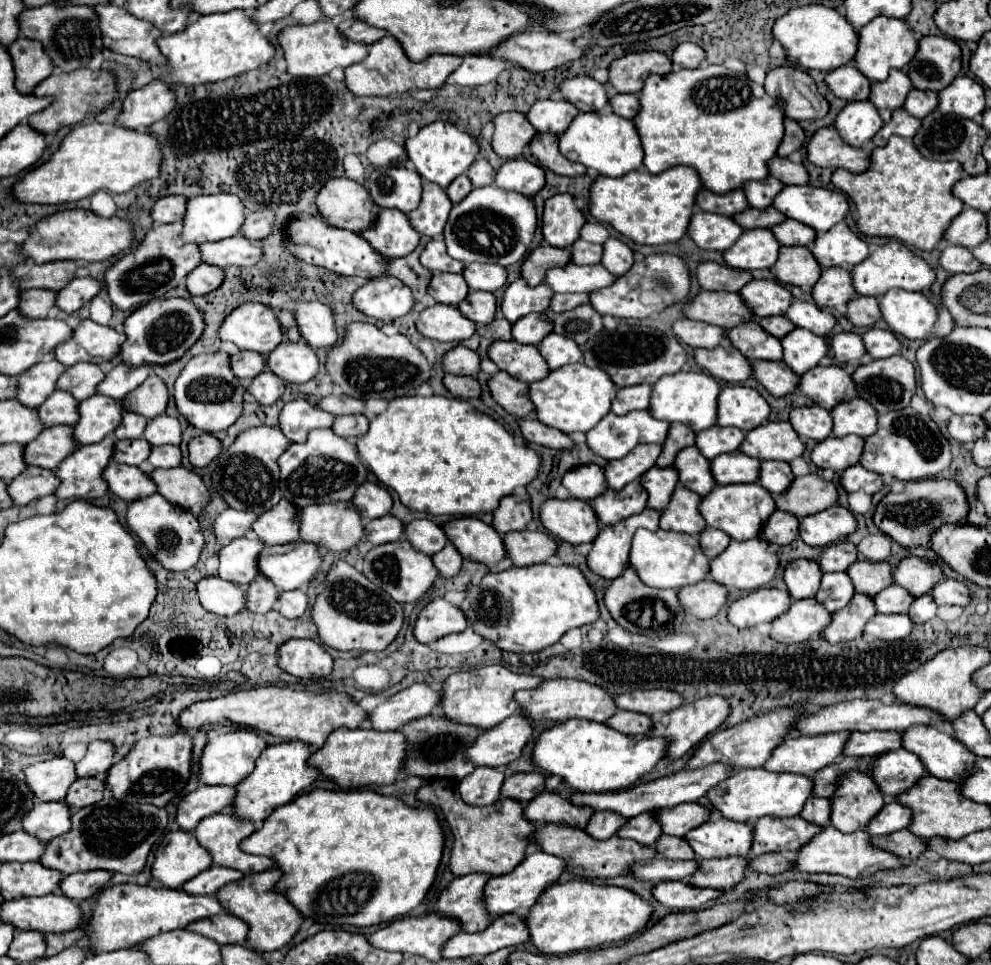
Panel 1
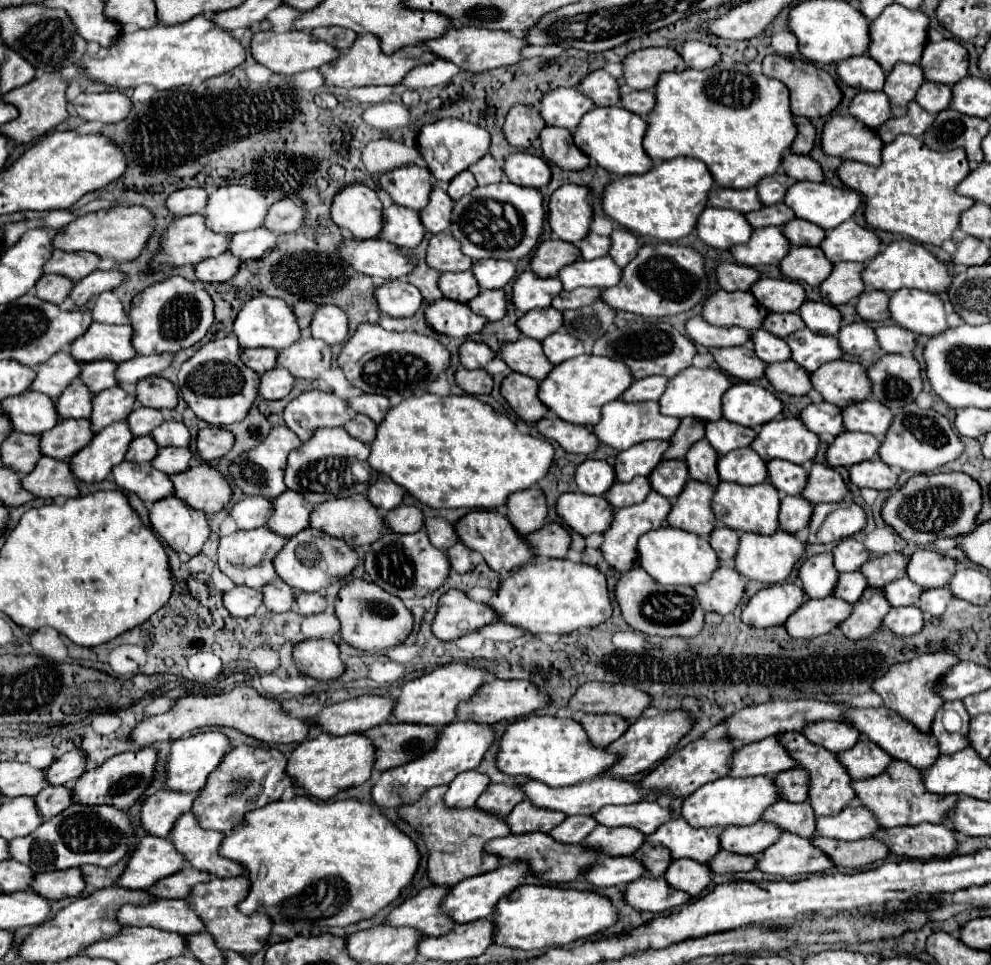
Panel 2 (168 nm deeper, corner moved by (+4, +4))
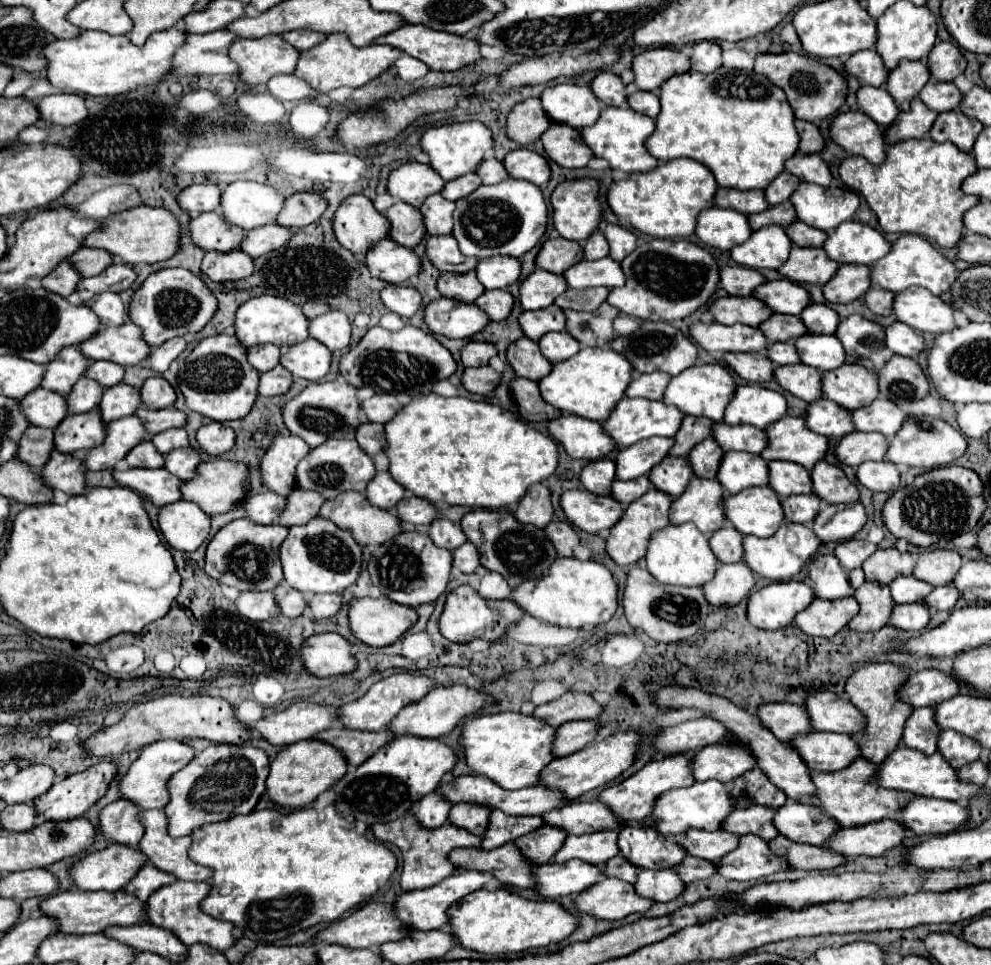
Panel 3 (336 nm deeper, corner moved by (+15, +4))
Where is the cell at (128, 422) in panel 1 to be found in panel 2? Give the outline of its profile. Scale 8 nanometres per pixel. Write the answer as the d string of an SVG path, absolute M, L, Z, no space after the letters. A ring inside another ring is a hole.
M138 406L130 416L128 416L128 424L134 436L146 436L152 434L152 430L156 426L160 426L164 422L164 414L156 408L144 408Z

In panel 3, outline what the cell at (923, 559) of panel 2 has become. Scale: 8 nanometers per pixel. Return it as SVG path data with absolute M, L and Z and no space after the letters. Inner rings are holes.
M929 550L919 554L913 576L931 586L951 584L953 576L961 568L961 556L951 550Z

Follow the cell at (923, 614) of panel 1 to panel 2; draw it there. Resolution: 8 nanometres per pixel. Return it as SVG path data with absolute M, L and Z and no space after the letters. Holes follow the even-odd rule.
M936 588L936 590L926 590L920 598L920 608L928 616L940 616L946 612L946 606L954 600L954 594L950 588Z

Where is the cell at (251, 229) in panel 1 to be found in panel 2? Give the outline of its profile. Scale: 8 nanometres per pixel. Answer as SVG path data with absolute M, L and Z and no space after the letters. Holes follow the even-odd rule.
M284 198L270 206L264 228L274 232L294 232L304 226L306 206L300 198Z

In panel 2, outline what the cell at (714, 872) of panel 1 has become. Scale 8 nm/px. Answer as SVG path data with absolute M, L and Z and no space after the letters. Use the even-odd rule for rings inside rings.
M688 858L674 860L664 874L664 880L668 882L668 886L686 892L692 898L700 896L700 892L710 884L710 878L712 878L712 872L708 864L692 862Z

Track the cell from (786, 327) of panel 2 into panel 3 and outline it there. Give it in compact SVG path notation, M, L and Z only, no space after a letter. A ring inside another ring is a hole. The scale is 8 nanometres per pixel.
M773 314L769 320L759 324L759 330L769 342L789 342L793 338L799 338L799 334L807 332L799 316L789 314Z

